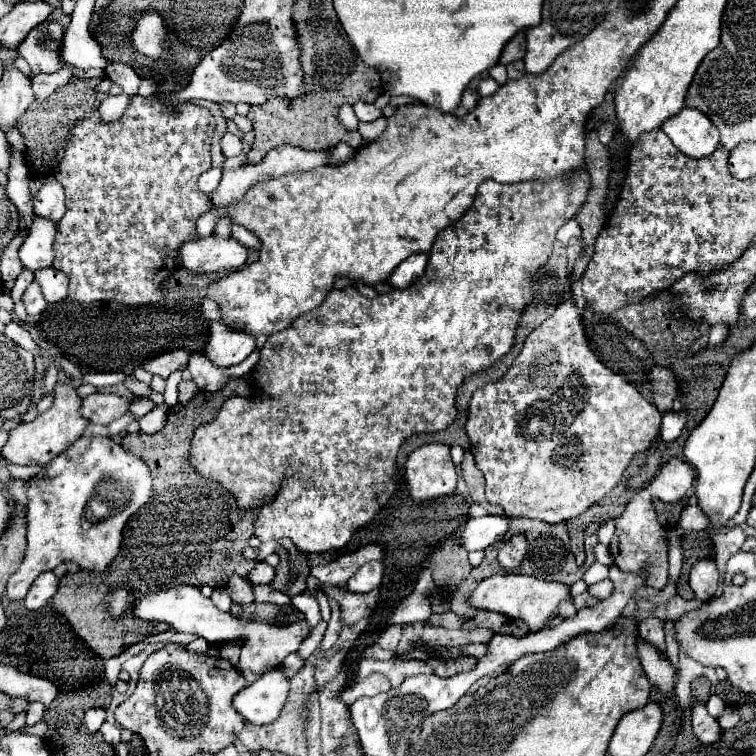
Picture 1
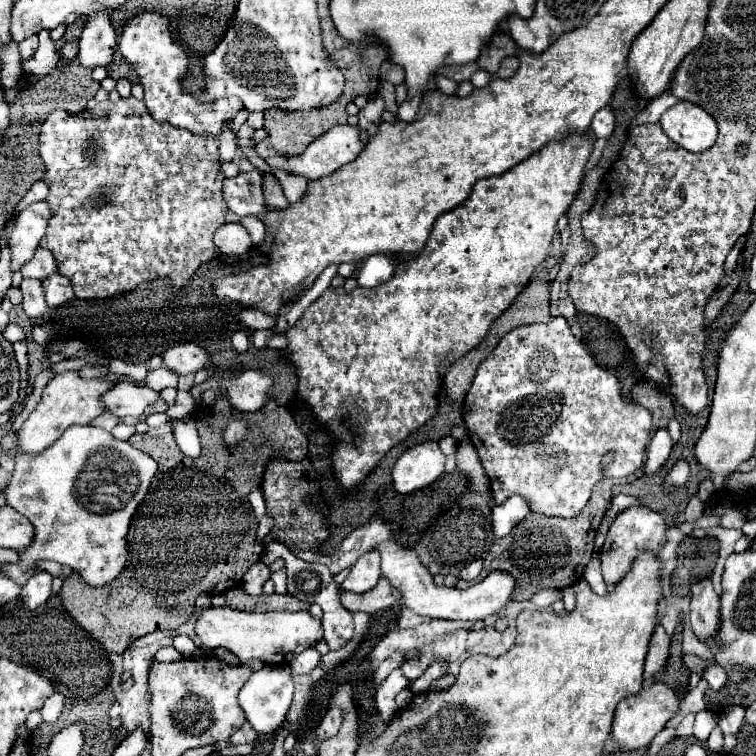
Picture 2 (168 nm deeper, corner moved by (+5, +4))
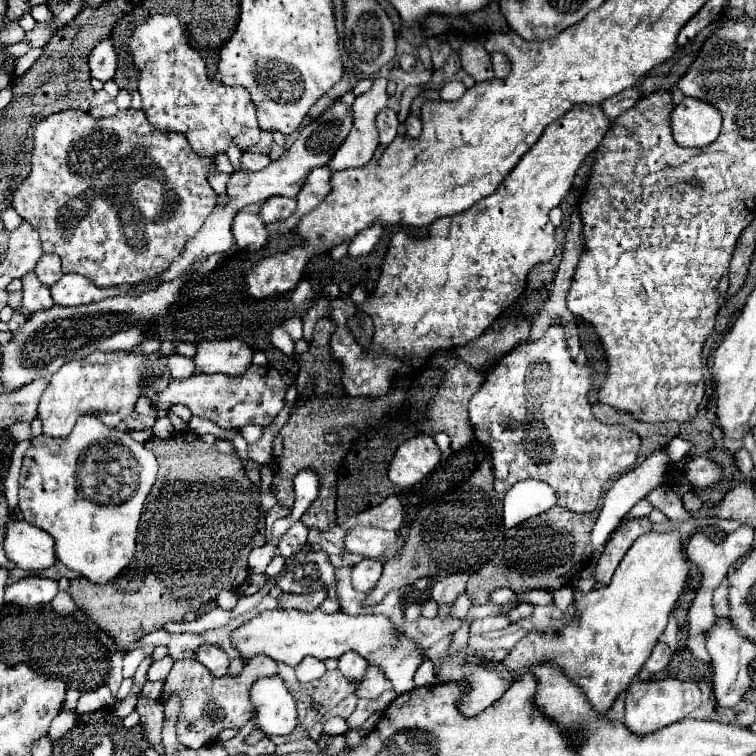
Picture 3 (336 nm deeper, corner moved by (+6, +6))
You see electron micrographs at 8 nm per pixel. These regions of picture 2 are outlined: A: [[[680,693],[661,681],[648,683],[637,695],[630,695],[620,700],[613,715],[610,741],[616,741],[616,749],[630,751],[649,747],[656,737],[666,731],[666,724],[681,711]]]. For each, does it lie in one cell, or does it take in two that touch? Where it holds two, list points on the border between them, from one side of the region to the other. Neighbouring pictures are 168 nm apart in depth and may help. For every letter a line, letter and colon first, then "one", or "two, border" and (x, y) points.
A: one

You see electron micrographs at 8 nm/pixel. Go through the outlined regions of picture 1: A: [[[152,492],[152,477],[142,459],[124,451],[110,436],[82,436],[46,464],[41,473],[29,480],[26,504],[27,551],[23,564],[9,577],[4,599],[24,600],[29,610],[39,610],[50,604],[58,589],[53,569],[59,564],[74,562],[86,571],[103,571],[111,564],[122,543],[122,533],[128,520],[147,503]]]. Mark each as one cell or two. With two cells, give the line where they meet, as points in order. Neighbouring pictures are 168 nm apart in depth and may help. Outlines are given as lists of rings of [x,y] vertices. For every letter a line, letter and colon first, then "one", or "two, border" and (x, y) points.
A: two, border (51, 570), (43, 570), (32, 581), (24, 595), (24, 599)

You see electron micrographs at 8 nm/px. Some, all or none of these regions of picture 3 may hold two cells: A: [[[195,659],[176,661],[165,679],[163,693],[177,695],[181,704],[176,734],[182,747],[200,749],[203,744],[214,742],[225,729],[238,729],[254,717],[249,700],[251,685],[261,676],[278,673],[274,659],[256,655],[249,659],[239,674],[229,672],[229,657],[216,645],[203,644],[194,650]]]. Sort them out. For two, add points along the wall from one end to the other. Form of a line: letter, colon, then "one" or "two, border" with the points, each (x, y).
A: two, border (195, 659), (214, 675), (229, 674)

